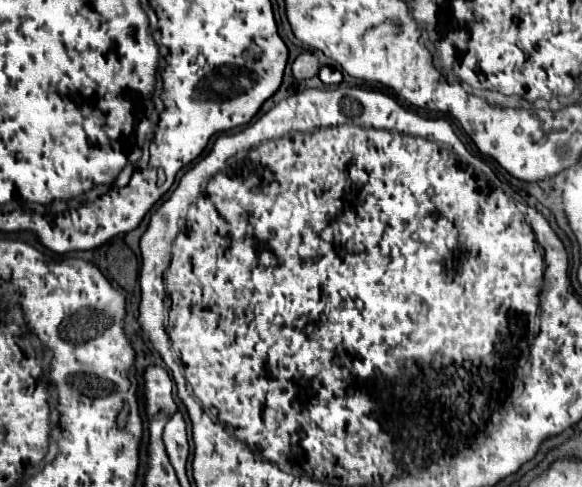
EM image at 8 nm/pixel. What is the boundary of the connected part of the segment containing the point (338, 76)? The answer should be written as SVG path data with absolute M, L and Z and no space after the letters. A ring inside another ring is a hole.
M329 66L320 67L318 77L326 85L338 85L343 80L342 73Z

